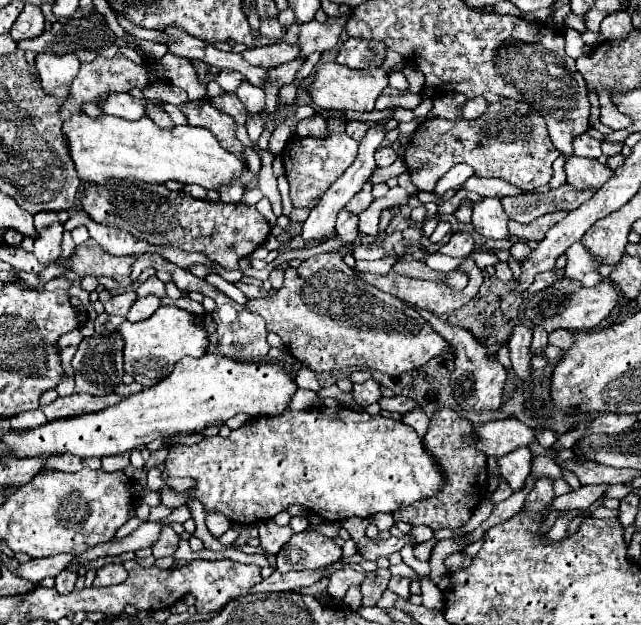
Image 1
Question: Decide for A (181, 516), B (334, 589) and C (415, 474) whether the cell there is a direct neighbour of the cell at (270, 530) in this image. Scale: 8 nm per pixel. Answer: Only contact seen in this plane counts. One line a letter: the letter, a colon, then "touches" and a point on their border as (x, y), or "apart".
A: apart
B: apart
C: touches (263, 520)

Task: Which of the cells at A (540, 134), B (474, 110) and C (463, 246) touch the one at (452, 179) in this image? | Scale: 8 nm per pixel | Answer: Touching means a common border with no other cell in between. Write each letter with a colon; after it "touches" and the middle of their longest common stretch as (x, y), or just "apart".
A: touches (451, 168)
B: apart
C: apart

